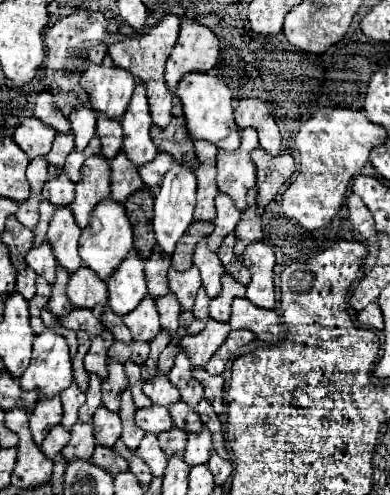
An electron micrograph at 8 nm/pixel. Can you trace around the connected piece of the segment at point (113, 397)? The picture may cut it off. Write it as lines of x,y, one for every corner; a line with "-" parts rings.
109,362
107,368
109,368
109,376
101,384
101,388
103,388
103,406
111,412
117,412
121,394
127,388
127,376
125,376
123,364
119,364
119,362

